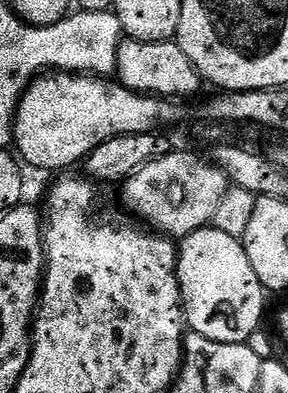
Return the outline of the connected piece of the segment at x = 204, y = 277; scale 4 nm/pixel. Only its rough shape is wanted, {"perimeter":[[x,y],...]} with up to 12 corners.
{"perimeter":[[211,226],[178,244],[195,335],[247,344],[266,290],[237,237]]}

